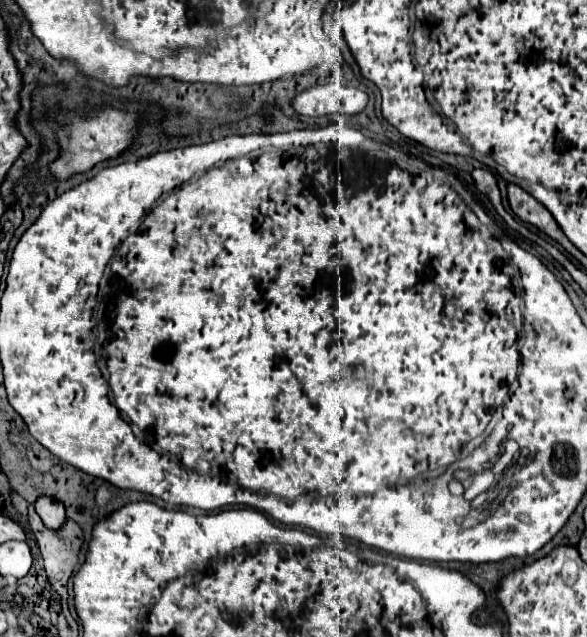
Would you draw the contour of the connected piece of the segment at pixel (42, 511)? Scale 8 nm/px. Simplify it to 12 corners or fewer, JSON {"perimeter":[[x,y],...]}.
{"perimeter":[[49,497],[35,503],[37,515],[59,531],[67,519],[63,503]]}

